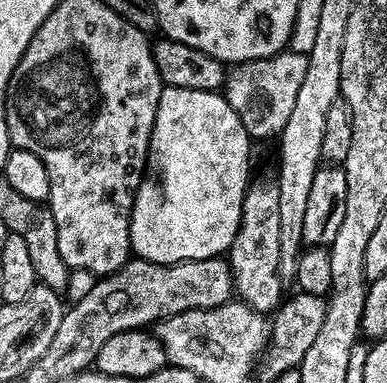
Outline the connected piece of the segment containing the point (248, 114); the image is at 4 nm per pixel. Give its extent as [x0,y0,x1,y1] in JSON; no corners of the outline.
[223,51,308,138]

